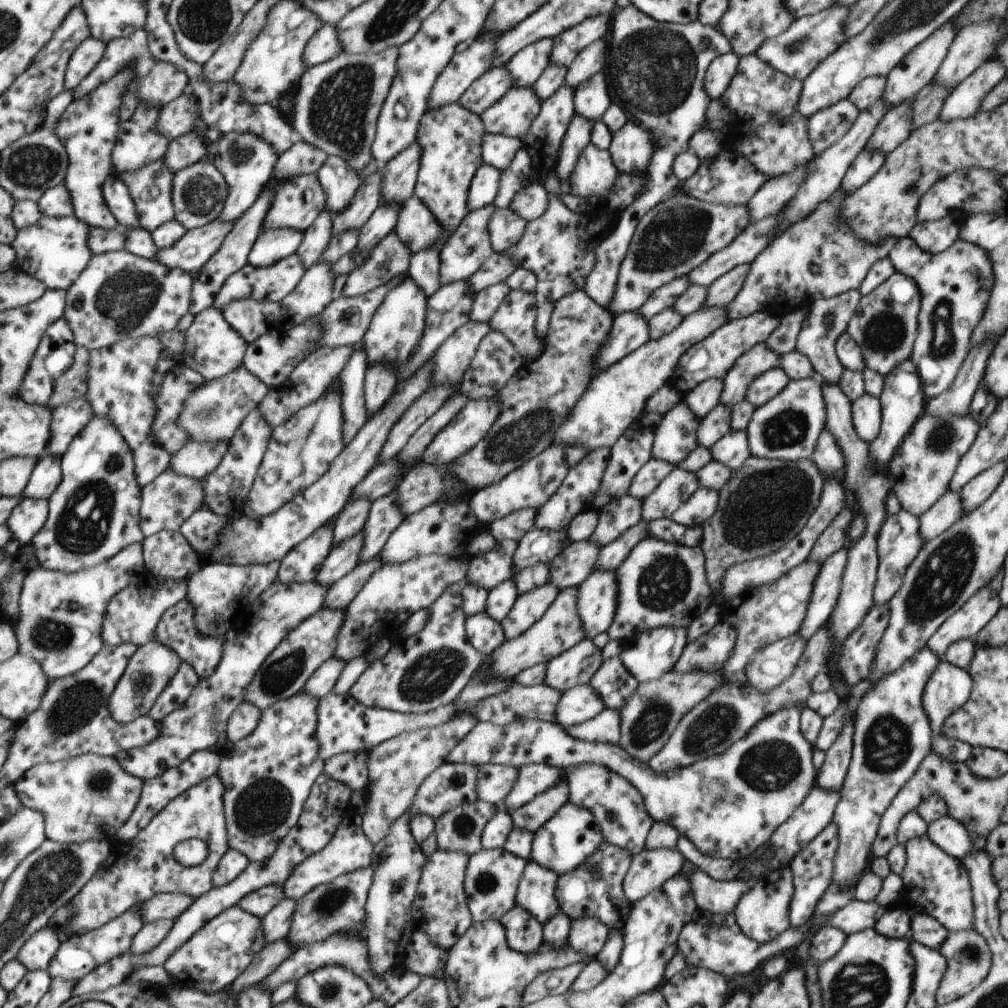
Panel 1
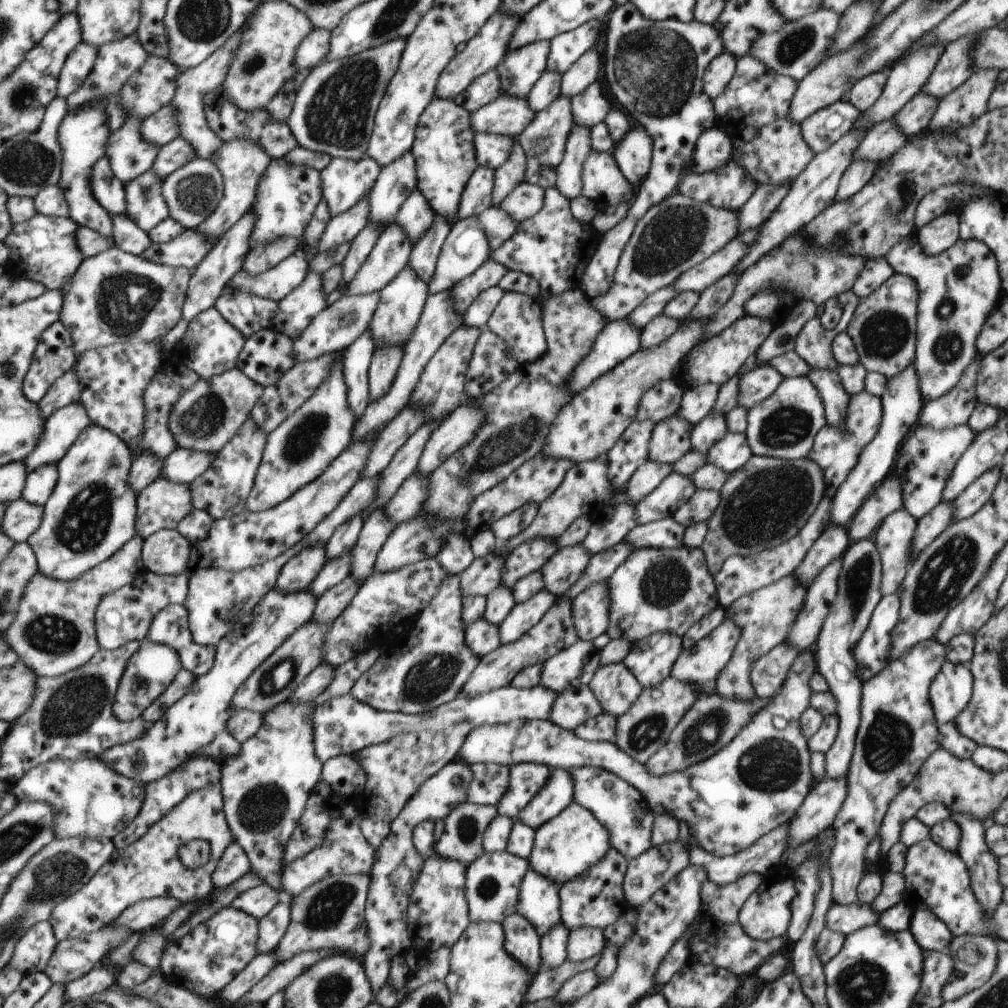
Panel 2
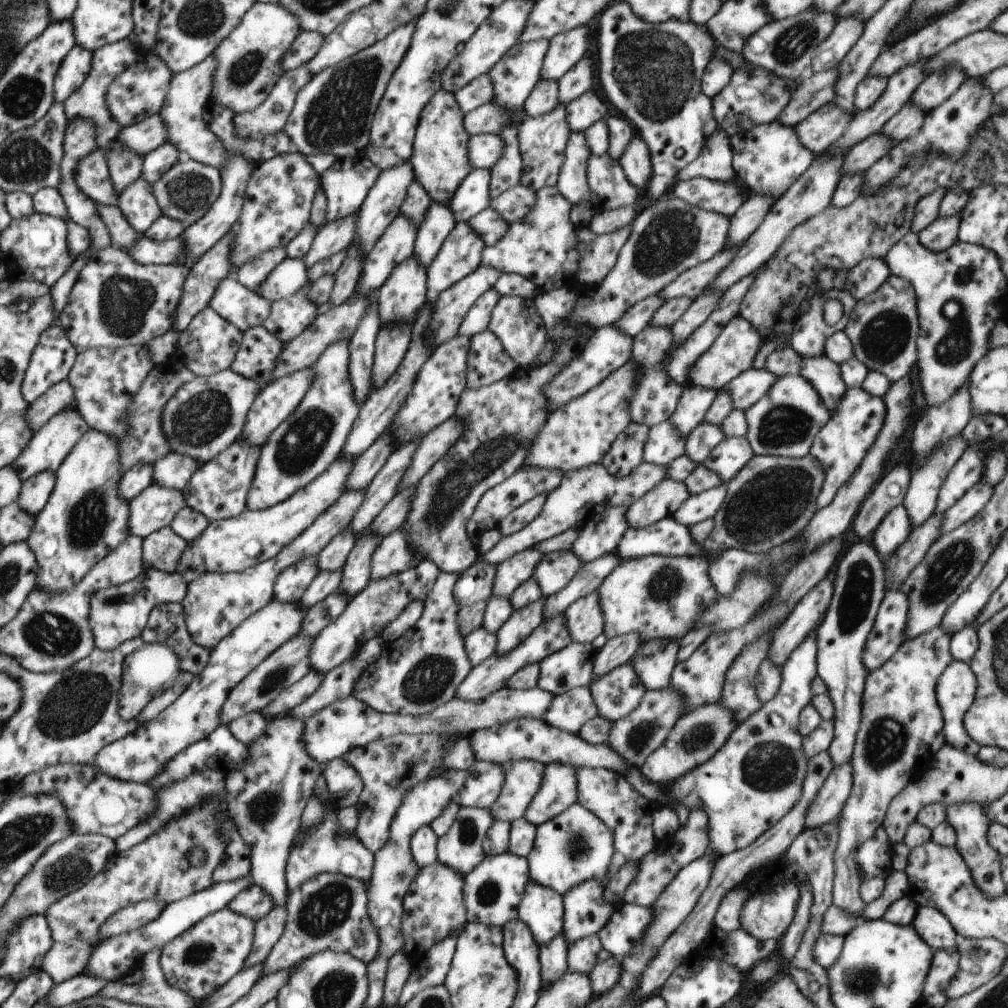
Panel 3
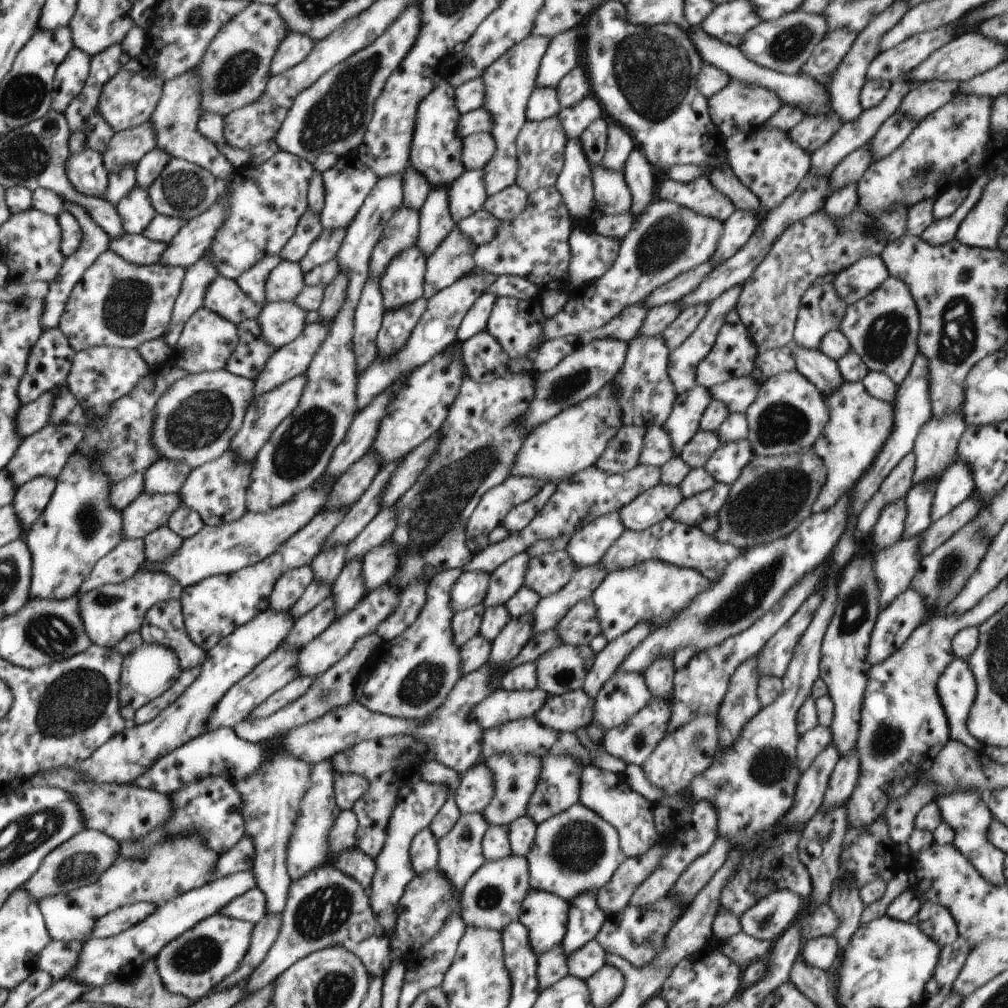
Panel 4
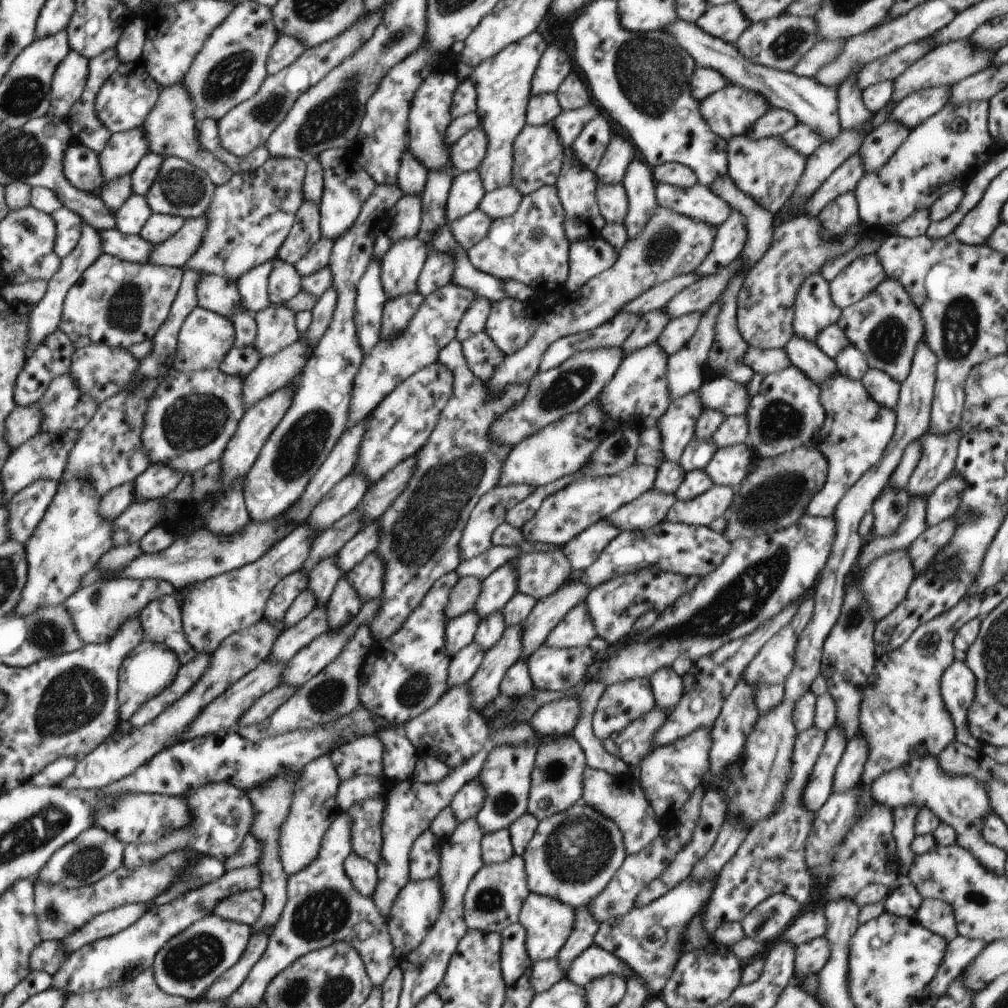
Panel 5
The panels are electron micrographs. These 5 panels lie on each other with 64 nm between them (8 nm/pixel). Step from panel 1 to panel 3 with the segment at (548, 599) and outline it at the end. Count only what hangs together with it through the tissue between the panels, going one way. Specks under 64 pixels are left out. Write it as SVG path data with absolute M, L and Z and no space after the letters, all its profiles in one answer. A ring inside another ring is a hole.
M542 596L537 602L514 611L510 618L507 618L496 634L498 646L495 654L504 656L508 654L508 650L516 649L543 622L545 598Z

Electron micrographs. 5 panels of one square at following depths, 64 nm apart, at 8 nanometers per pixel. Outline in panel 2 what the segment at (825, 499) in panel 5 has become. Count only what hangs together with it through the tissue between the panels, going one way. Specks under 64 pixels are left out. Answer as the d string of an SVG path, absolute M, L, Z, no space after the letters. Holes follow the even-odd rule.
M864 390L860 394L849 396L849 398L850 402L848 402L846 418L840 424L840 430L834 429L833 426L828 424L822 427L820 432L814 437L812 450L810 450L808 456L820 466L826 484L824 495L830 496L830 498L833 498L840 484L854 470L862 448L876 436L882 420L882 403L880 397L872 396L872 394L868 394Z

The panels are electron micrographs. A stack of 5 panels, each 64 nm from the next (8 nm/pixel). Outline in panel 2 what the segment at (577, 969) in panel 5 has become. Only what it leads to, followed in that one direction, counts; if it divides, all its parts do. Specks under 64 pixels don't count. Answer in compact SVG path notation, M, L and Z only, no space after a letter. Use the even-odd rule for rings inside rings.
M576 928L569 933L567 959L570 962L584 962L599 956L605 948L606 938L602 928Z

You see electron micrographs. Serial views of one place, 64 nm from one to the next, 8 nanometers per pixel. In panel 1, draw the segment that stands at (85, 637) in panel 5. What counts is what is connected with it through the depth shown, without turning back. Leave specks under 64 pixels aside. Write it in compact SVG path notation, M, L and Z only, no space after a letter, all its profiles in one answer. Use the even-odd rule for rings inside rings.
M143 571L136 576L136 580L123 590L120 590L107 605L106 620L102 625L103 647L116 647L123 643L136 643L138 646L154 640L154 632L162 614L168 608L187 598L187 579L170 579L154 577Z

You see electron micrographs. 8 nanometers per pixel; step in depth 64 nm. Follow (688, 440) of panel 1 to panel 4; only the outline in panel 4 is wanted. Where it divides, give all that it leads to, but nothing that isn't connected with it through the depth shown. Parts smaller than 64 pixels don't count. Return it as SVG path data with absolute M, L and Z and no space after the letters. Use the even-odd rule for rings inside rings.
M654 426L648 429L643 442L644 445L639 457L639 463L642 465L661 468L676 456L673 454L669 433L666 432L664 426Z

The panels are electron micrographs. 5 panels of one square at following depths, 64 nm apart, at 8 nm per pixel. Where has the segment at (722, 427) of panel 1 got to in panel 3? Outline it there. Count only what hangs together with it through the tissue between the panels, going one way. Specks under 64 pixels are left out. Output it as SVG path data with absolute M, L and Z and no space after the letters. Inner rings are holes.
M702 422L691 431L685 440L685 454L696 465L703 465L704 460L716 449L716 446L725 440L725 435L720 425Z

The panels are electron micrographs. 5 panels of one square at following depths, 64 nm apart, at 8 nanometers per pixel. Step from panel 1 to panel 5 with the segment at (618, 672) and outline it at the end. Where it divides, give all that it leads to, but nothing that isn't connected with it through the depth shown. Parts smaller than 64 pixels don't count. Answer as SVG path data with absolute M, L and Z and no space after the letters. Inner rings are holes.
M636 679L610 686L599 699L593 717L593 732L600 740L608 739L614 732L620 731L635 721L644 719L655 708L656 702L648 679Z

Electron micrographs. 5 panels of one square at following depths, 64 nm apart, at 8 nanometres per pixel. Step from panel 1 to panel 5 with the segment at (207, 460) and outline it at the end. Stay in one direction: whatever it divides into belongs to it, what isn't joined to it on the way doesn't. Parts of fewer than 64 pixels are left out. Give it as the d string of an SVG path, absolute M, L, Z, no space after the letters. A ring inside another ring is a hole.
M152 464L133 481L134 502L162 499L173 492L186 473L178 473L162 464Z

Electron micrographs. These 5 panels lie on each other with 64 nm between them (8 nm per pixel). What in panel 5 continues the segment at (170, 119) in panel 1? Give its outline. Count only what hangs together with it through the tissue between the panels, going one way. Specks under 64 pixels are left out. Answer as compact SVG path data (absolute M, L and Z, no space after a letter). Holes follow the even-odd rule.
M142 127L112 133L106 147L98 154L104 186L112 180L131 175L147 153L149 147Z

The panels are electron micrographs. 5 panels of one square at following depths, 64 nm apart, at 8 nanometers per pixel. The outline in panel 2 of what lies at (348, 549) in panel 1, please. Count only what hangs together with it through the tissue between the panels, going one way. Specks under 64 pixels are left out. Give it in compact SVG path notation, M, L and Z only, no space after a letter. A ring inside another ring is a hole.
M346 550L336 560L328 560L324 564L318 576L309 586L310 594L314 594L319 599L326 590L332 588L332 586L336 586L336 584L342 582L350 574L350 568L352 568L352 551Z

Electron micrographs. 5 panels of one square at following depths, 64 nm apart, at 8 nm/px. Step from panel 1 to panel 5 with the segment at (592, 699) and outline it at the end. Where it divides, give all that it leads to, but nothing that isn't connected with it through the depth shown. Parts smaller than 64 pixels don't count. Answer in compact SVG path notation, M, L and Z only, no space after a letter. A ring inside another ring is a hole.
M579 696L553 701L543 705L532 716L529 726L538 739L571 734L576 727L579 711Z

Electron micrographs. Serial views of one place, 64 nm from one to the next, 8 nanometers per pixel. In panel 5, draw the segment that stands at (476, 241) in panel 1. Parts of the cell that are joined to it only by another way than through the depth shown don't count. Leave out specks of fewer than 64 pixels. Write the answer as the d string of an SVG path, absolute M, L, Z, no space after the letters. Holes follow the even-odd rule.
M429 250L425 264L417 281L417 292L426 297L451 282L453 261L443 253Z

